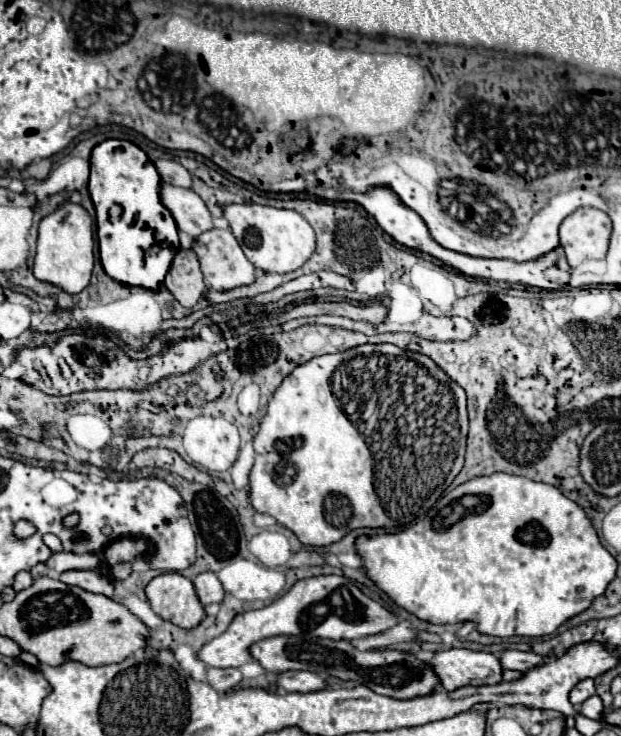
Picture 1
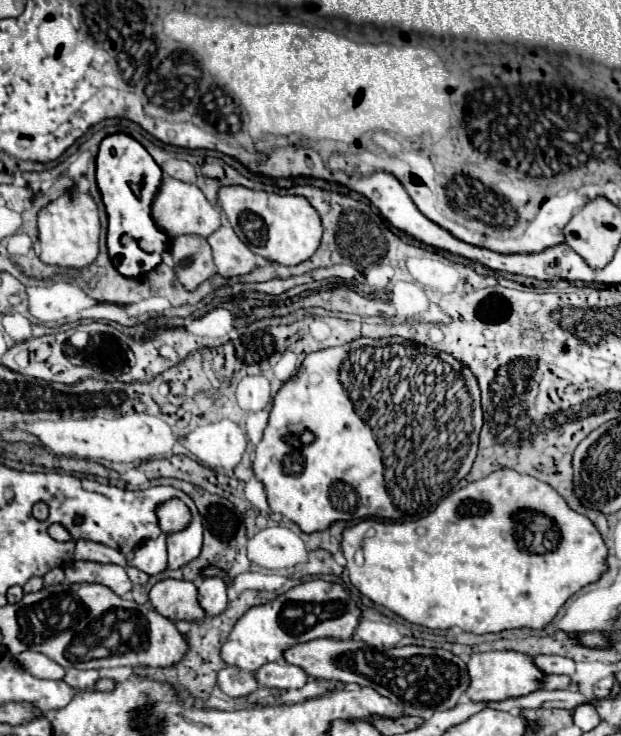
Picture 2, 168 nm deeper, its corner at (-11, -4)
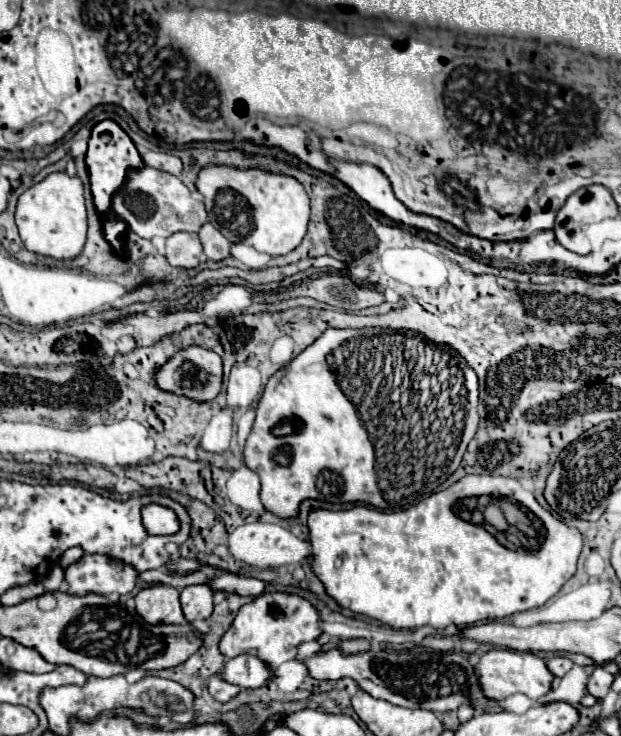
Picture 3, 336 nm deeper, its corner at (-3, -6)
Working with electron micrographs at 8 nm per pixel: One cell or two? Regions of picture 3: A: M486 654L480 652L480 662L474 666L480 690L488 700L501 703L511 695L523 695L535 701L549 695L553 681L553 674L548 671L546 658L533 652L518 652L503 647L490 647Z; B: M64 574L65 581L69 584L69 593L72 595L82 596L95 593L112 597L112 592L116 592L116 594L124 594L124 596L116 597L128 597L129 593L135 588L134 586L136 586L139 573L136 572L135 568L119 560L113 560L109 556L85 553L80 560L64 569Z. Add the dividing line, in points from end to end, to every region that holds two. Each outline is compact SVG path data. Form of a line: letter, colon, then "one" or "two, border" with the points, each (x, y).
A: one
B: one

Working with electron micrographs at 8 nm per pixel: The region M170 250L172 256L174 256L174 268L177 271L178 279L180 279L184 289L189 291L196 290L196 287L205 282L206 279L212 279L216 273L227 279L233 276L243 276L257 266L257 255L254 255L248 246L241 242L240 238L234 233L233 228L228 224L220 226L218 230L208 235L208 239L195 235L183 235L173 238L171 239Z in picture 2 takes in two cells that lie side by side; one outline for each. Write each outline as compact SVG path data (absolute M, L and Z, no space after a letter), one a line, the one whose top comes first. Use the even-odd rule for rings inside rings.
M228 224L208 235L207 242L217 273L223 278L243 276L257 266L257 255L241 242Z
M183 235L171 239L170 250L174 256L174 268L186 290L196 290L206 279L217 273L211 246L207 238Z

